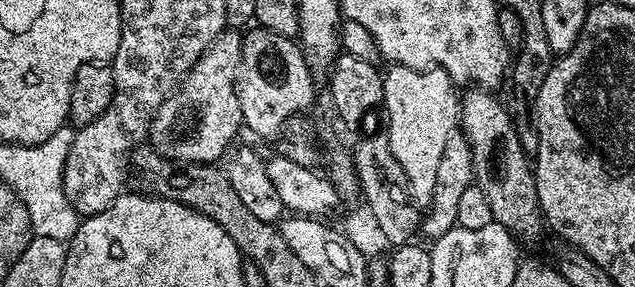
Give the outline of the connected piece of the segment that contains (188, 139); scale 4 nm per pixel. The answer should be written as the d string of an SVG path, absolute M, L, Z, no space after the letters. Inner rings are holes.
M232 27L222 29L219 36L209 44L207 51L194 63L185 80L172 90L165 102L157 108L157 114L149 124L147 141L158 155L178 163L186 161L204 165L220 162L220 157L226 156L225 148L232 143L233 136L243 129L241 108L237 98L237 68L241 62L242 40L242 34L238 30Z

